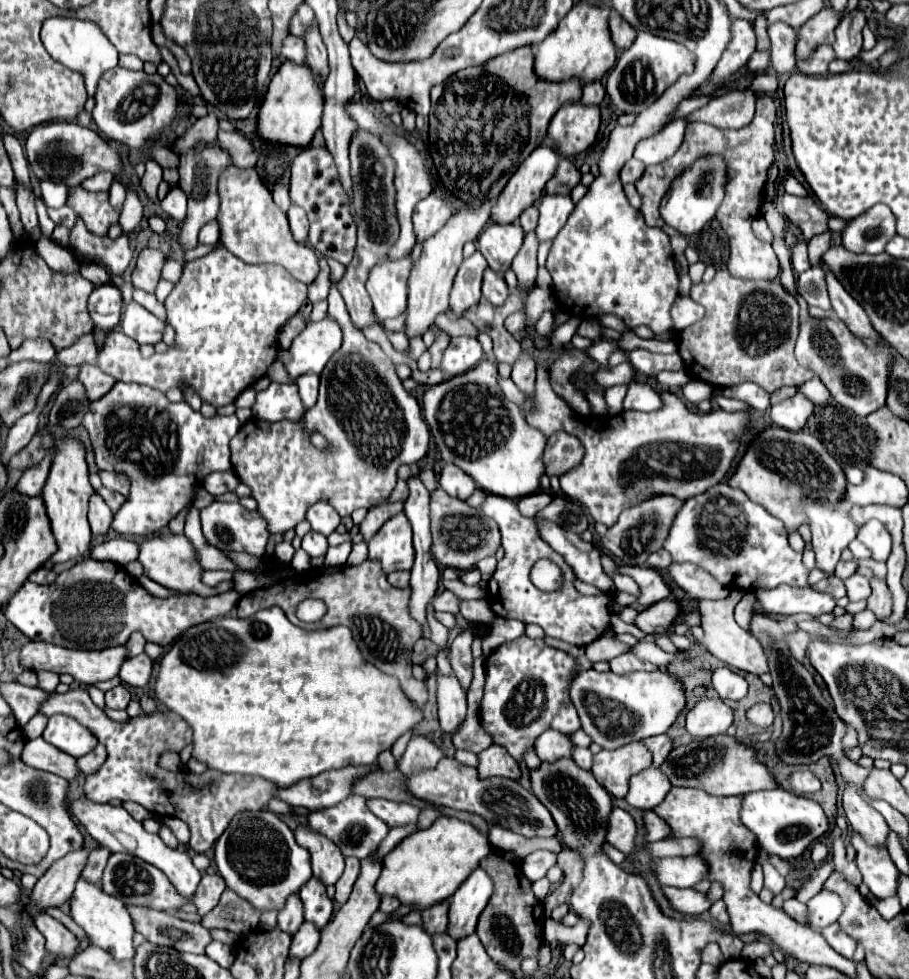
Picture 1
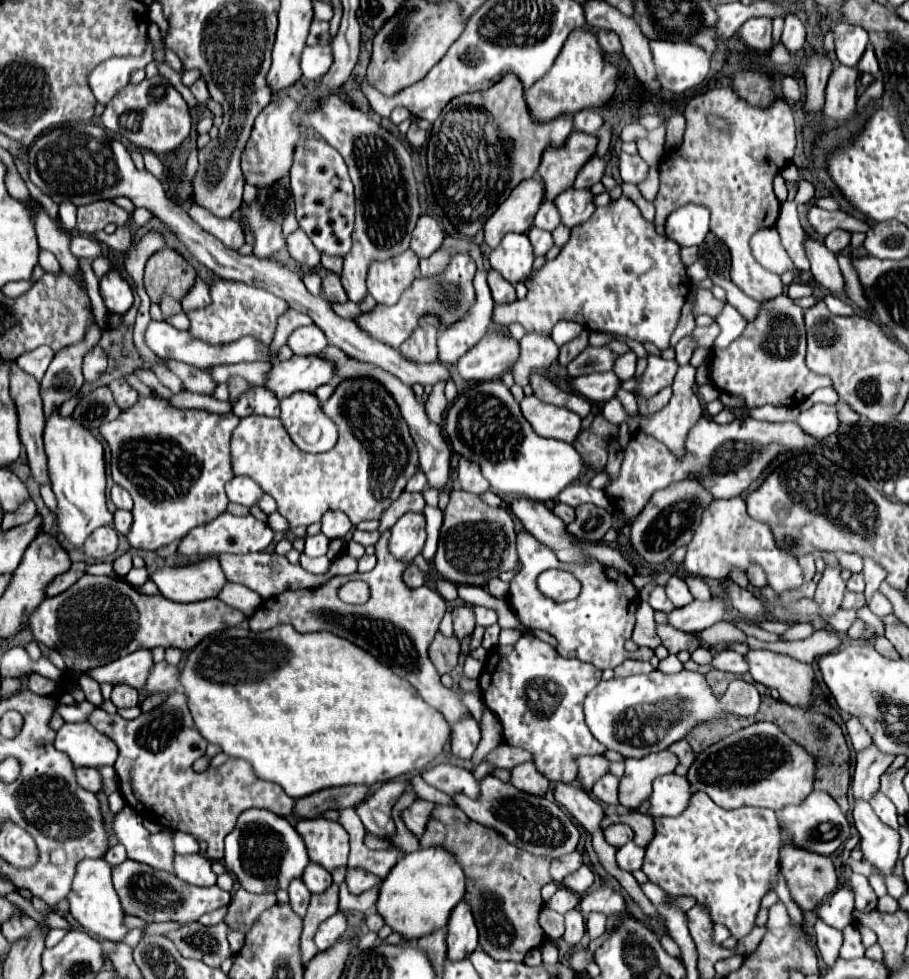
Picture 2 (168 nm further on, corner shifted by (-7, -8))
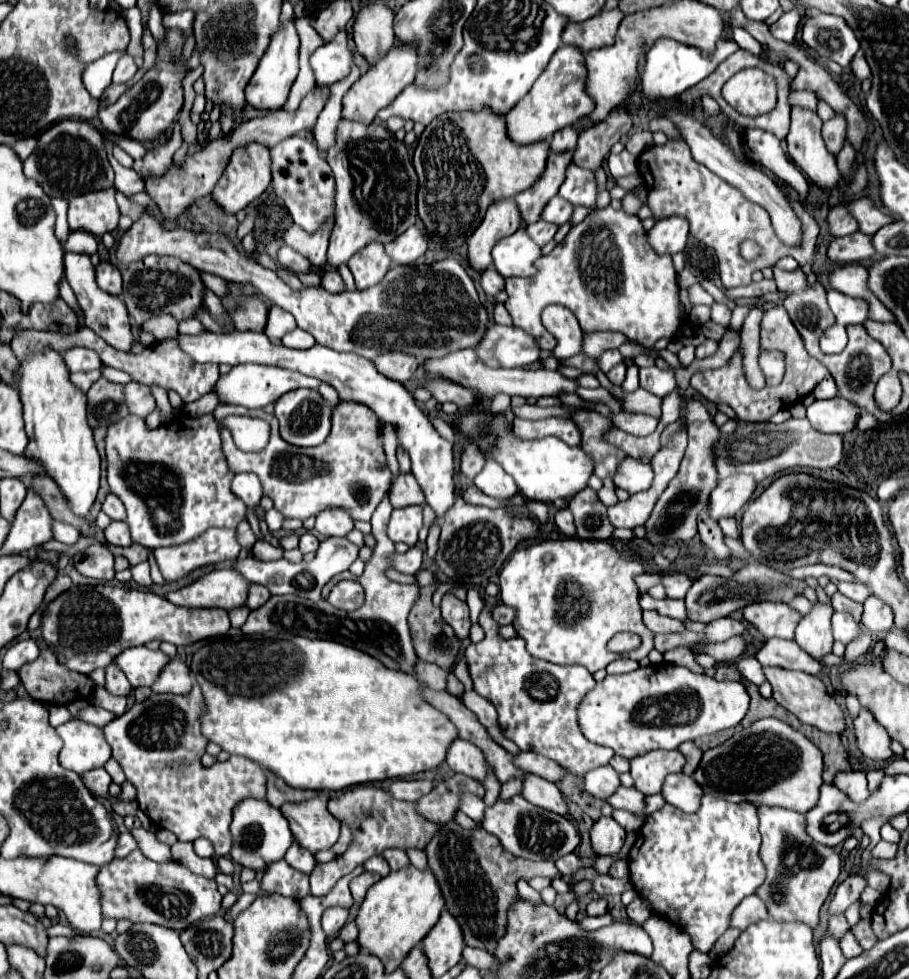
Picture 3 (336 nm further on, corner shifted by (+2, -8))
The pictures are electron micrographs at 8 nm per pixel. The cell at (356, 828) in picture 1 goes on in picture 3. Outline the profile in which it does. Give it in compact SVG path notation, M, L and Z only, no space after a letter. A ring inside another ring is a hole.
M395 780L389 792L401 800L419 800L433 790L433 780Z

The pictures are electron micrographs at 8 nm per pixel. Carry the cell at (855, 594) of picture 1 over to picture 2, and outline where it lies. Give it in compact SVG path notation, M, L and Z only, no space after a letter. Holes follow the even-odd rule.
M876 592L876 594L872 596L872 600L870 600L868 608L870 608L876 616L886 616L886 614L890 614L890 612L892 612L892 604L890 604L890 602L888 602L888 598L886 598L886 596L882 596L880 592Z

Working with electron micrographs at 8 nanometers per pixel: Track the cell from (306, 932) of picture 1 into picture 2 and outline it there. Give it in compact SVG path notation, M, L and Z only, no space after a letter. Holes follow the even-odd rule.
M338 912L334 916L330 916L328 920L324 920L320 926L318 926L318 932L314 936L314 942L318 946L318 950L326 950L330 948L346 930L346 918Z

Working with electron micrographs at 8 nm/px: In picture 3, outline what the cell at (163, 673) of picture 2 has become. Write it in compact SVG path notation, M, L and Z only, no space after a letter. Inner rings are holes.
M175 658L163 668L161 676L151 688L153 692L169 692L169 694L183 696L183 694L189 694L191 686L193 686L193 680L191 680L191 672L187 664Z

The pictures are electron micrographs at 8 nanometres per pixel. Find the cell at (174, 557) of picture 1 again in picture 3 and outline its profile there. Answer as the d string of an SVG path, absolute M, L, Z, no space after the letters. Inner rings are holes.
M215 570L187 588L167 594L177 606L187 608L221 608L233 610L235 606L245 606L249 592L249 582L235 570Z

